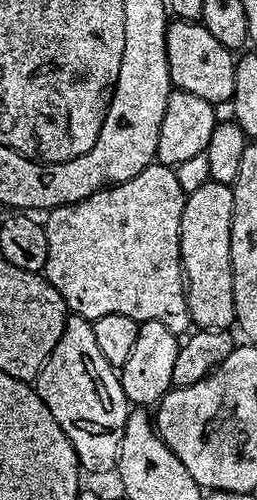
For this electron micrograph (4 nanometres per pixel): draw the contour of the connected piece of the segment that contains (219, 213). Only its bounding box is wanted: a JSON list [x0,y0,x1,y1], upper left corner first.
[180,181,235,331]

